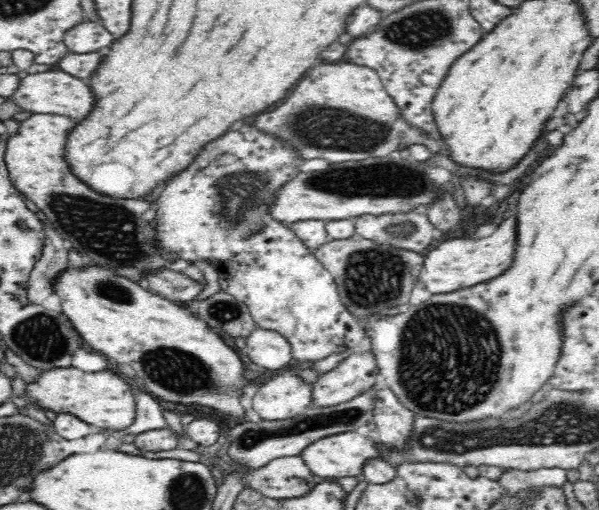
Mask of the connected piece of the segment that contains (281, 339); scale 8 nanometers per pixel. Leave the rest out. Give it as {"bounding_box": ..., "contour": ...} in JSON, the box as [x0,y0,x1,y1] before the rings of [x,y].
{"bounding_box":[245,328,293,373],"contour":[[[255,328],[246,341],[245,353],[251,362],[265,367],[270,373],[293,362],[291,344],[279,331]]]}

